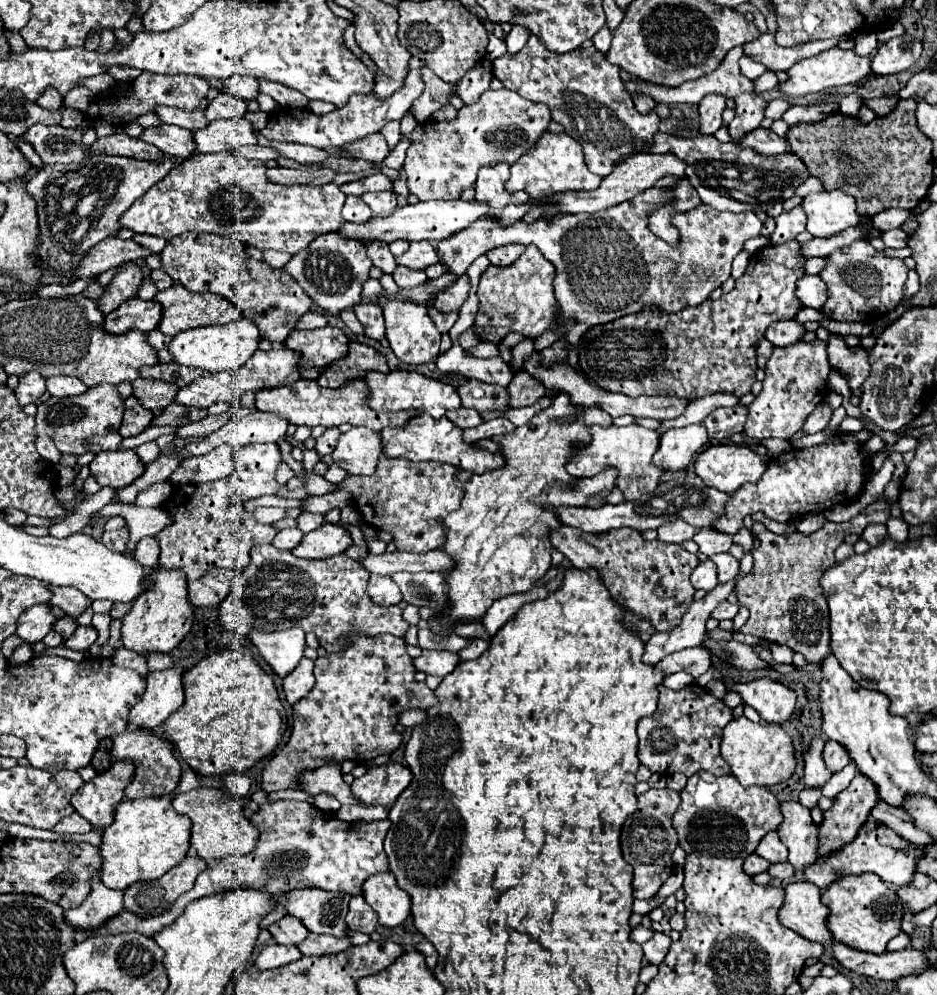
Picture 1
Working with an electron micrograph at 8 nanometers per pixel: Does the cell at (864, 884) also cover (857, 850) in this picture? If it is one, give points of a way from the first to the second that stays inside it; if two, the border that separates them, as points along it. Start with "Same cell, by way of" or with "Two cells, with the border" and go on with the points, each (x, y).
Two cells, with the border (821, 892), (827, 890), (834, 881), (839, 881), (842, 877), (847, 877), (848, 875), (858, 876), (866, 873), (878, 875), (888, 887), (896, 891)

